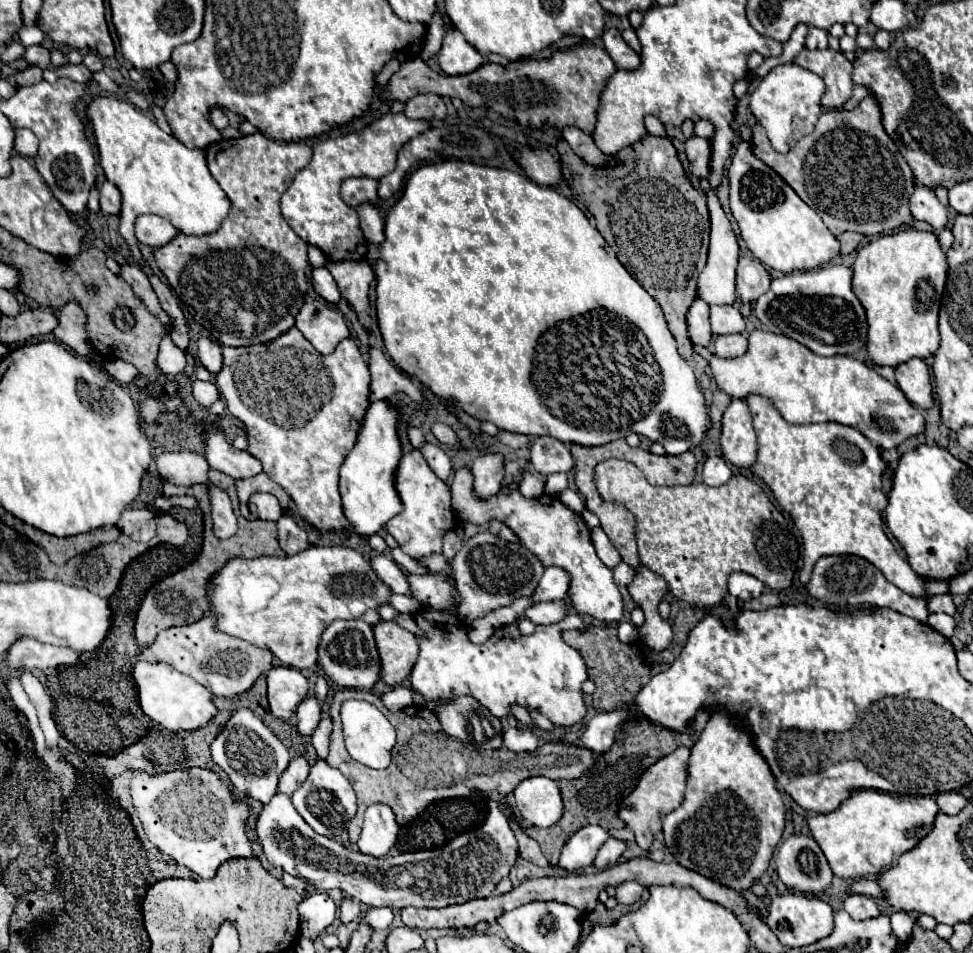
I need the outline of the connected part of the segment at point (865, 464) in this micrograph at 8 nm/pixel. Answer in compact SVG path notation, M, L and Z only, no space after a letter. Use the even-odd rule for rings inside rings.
M748 395L748 405L756 423L758 461L752 473L764 479L774 491L780 507L790 513L804 541L804 567L800 581L806 585L814 565L824 555L856 555L876 565L884 577L910 595L924 595L922 579L896 553L884 533L882 511L886 495L882 493L882 471L886 467L882 451L874 447L856 427L840 423L794 425L788 423L764 395Z

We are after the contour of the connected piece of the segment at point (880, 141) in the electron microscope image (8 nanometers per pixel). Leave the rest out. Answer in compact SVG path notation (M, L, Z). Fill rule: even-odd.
M870 95L852 111L824 111L814 131L802 137L788 153L772 149L762 125L756 123L752 133L750 143L754 155L772 167L798 197L820 215L834 235L844 231L862 235L890 233L914 221L908 209L908 199L914 191L914 175L886 135L880 123L880 109Z

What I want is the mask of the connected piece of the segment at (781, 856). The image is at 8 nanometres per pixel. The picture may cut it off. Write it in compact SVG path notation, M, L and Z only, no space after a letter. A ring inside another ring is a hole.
M792 835L788 837L776 851L774 855L776 861L776 873L780 877L780 881L794 889L796 893L804 893L804 895L814 895L814 897L822 897L826 893L826 889L832 885L832 869L828 867L828 861L822 853L822 849L818 847L818 843L812 837L806 835Z

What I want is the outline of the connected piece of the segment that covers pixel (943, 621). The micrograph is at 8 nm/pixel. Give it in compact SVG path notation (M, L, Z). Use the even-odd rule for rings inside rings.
M932 613L930 617L928 617L928 625L932 627L932 629L936 629L936 631L940 631L944 637L952 637L952 633L954 633L954 619L950 617L950 615L944 615L944 613Z

